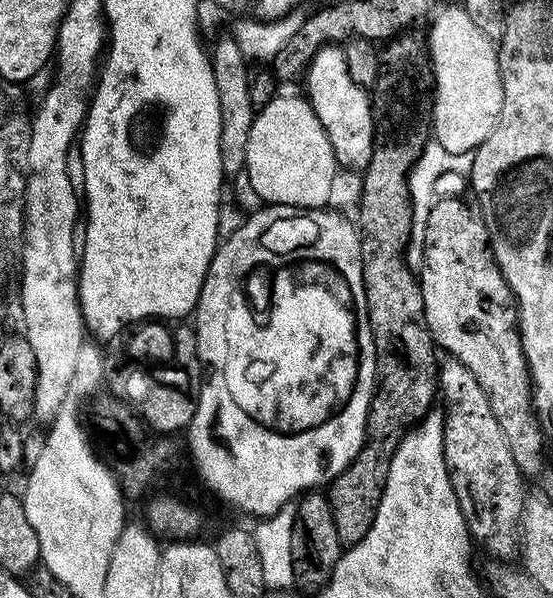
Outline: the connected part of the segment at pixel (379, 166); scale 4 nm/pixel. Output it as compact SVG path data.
M396 35L379 52L383 74L378 75L371 89L375 133L373 153L363 168L361 205L355 215L361 237L363 286L377 359L377 379L373 401L369 403L365 444L327 488L335 530L339 530L339 538L345 546L359 543L367 534L380 504L392 456L405 433L420 423L434 407L438 391L439 356L427 326L421 281L405 260L412 230L409 171L431 139L435 91L426 41L409 35Z

